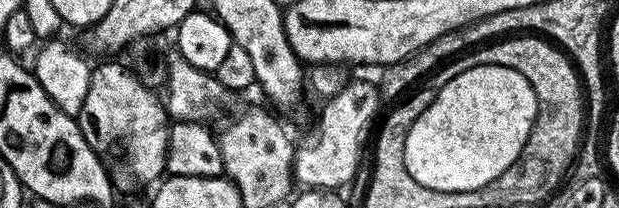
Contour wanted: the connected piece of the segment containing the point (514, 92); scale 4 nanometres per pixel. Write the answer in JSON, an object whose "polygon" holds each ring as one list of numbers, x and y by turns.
{"polygon":[[489,63,468,69,441,84,432,105,416,117,404,141,404,165,417,183,433,191,479,191,484,185,495,183,500,173,520,157,520,149,524,149,524,141,528,141,528,133,532,133,537,112,536,93,532,85,528,85,528,77,515,67]]}

